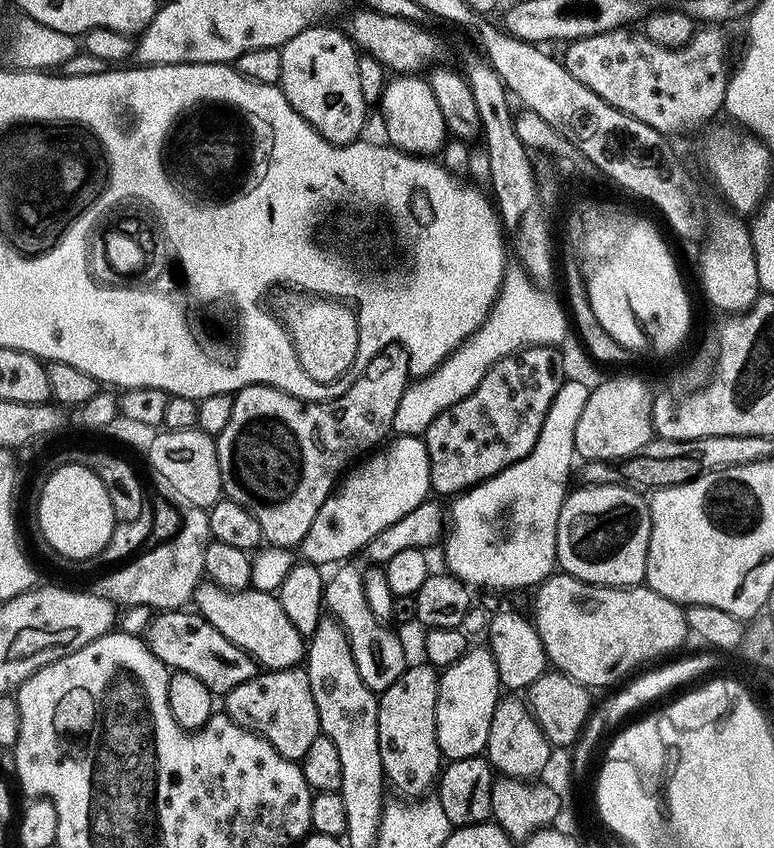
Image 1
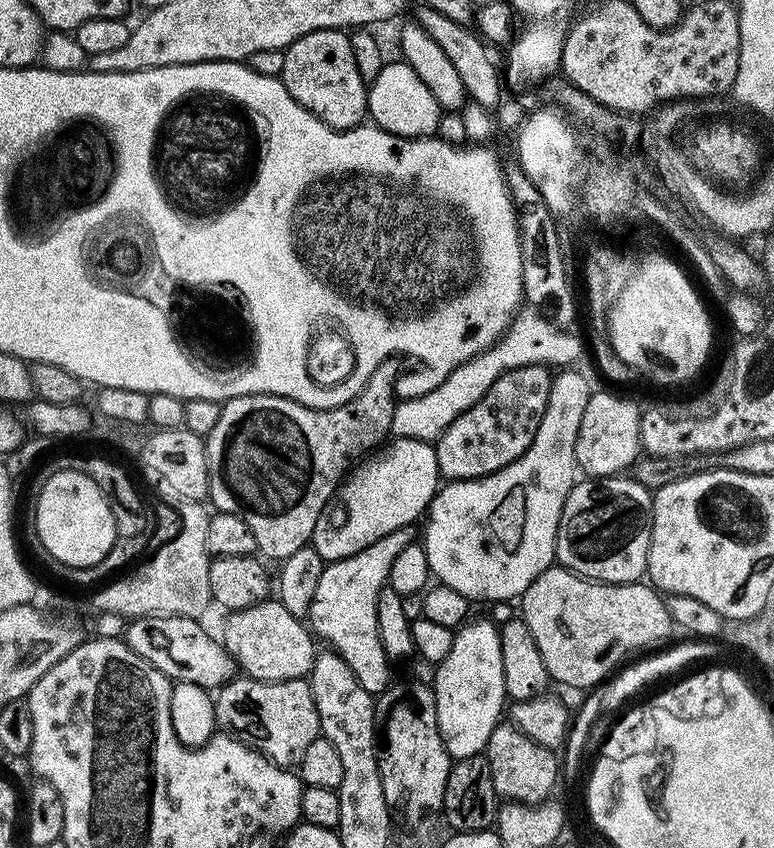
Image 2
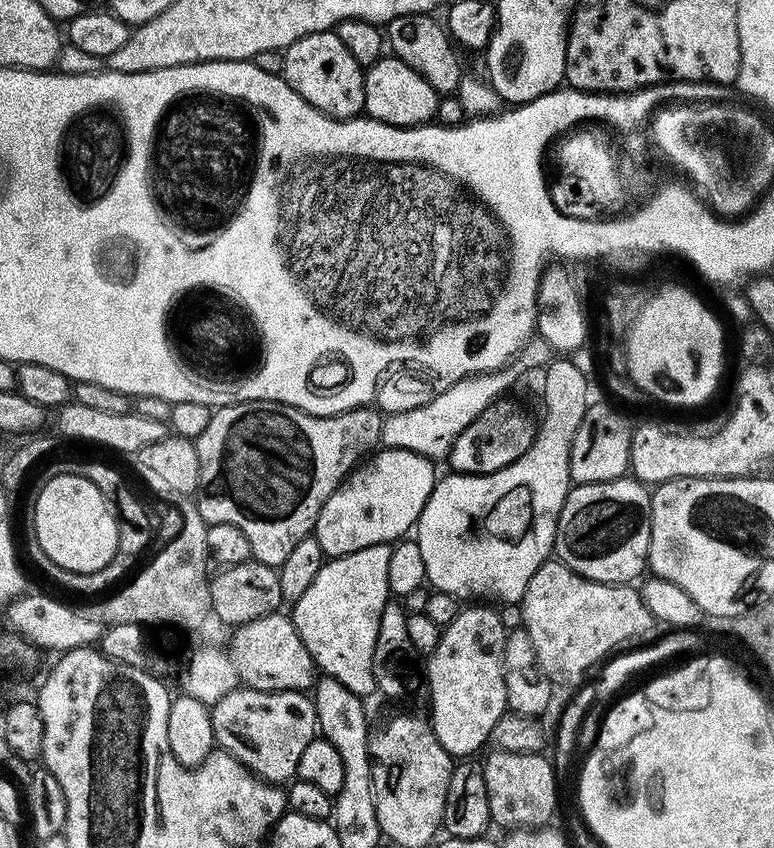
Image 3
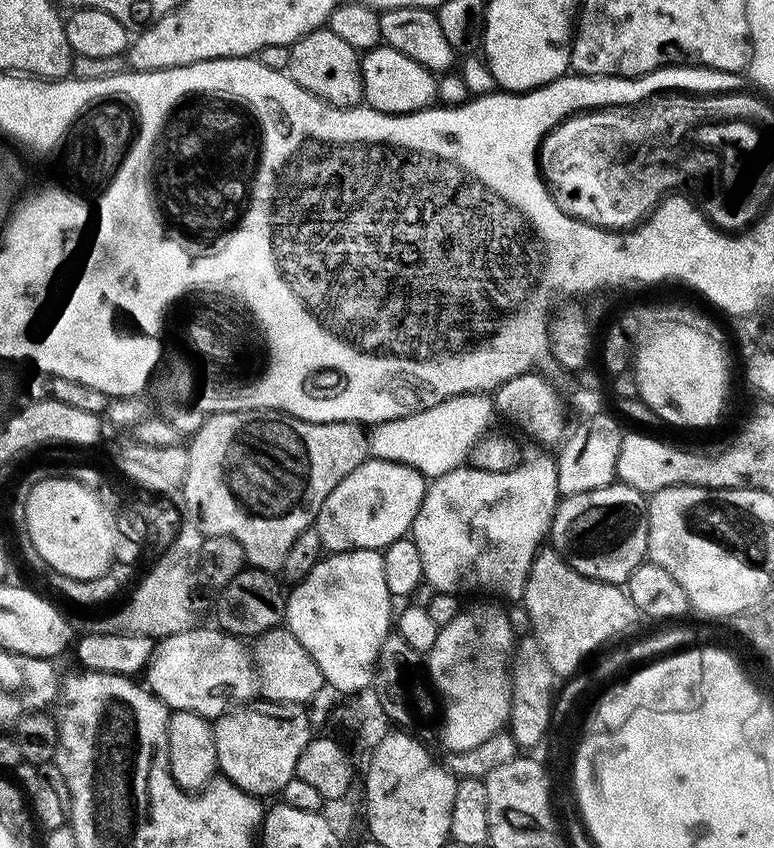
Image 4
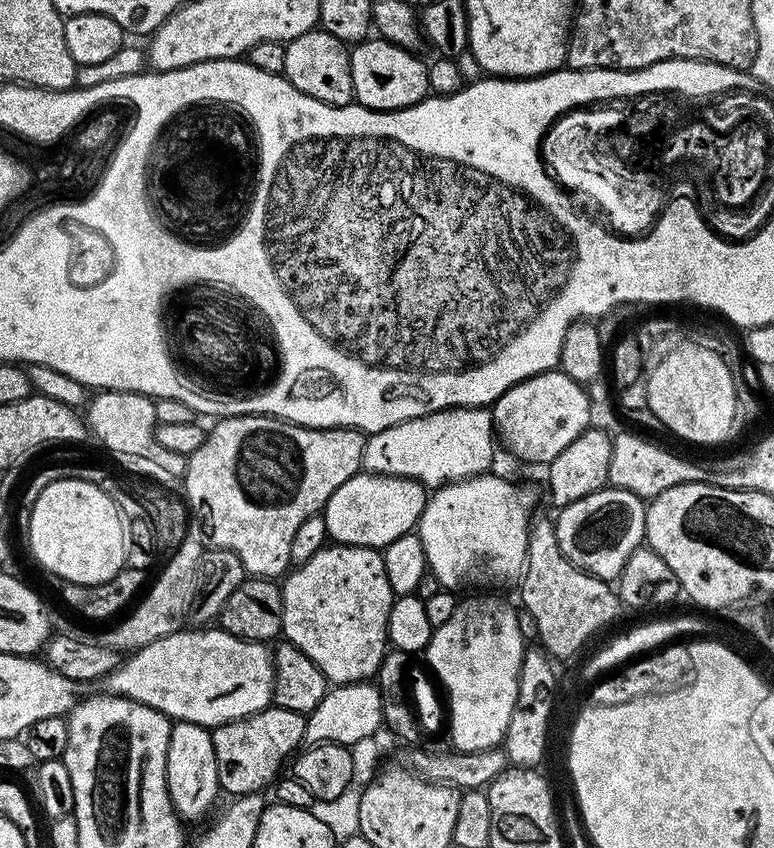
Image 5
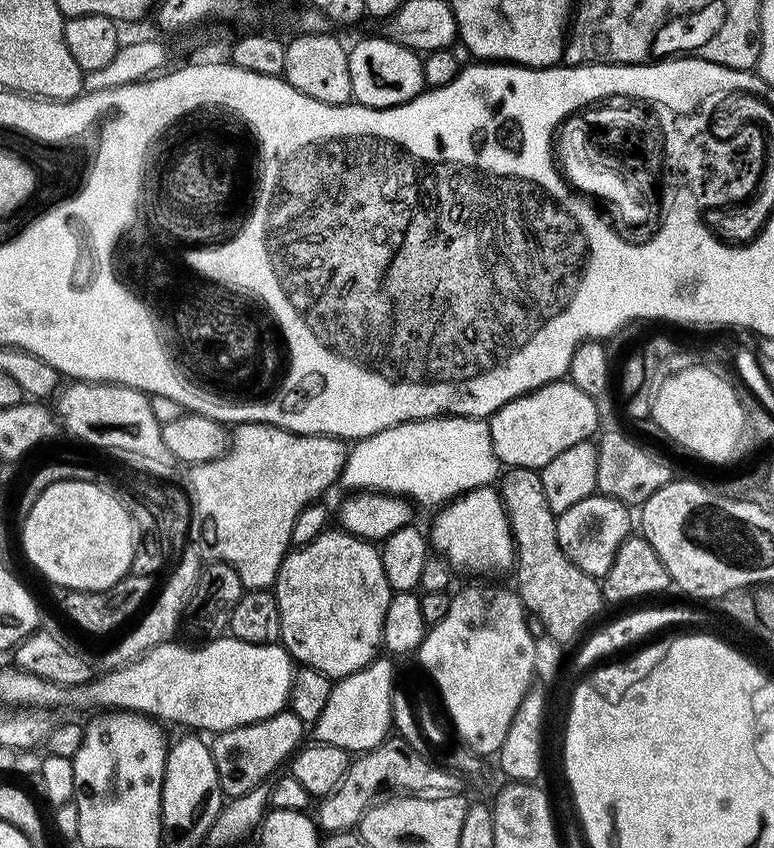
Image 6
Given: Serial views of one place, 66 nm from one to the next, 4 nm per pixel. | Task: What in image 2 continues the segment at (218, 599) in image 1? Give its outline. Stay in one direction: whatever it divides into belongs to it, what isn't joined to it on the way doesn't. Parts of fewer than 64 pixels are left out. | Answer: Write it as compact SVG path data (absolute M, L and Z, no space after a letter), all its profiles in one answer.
M269 598L240 612L228 612L226 618L228 621L224 624L222 643L245 677L266 682L286 682L303 680L312 675L318 651L317 641L305 621L290 614L286 606Z

